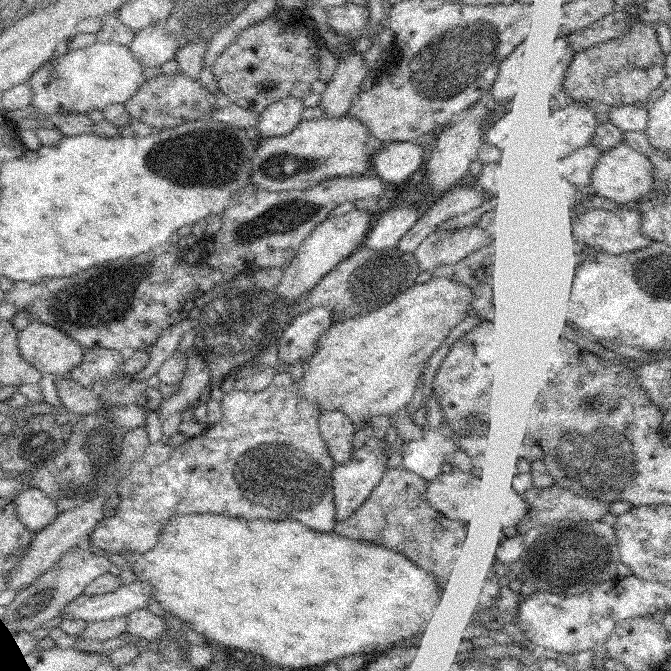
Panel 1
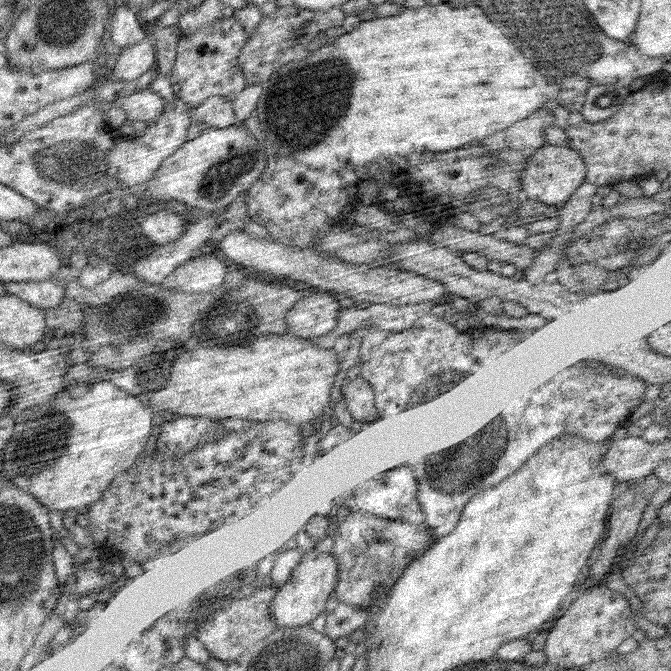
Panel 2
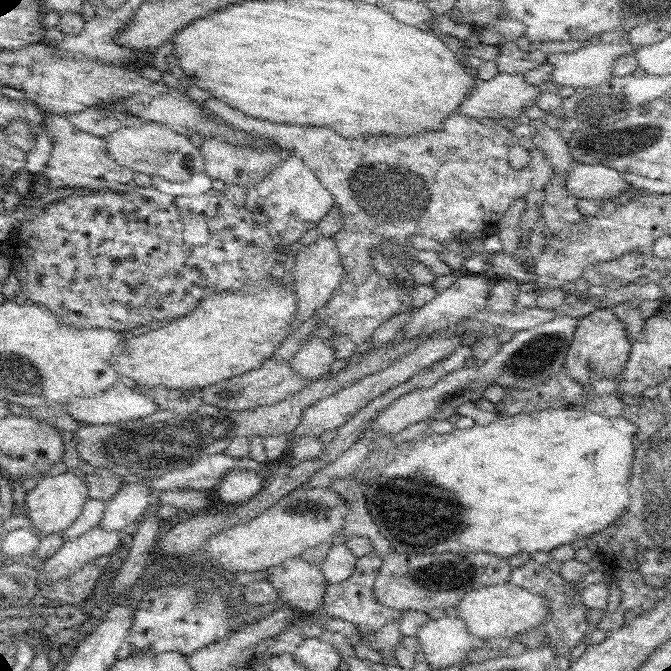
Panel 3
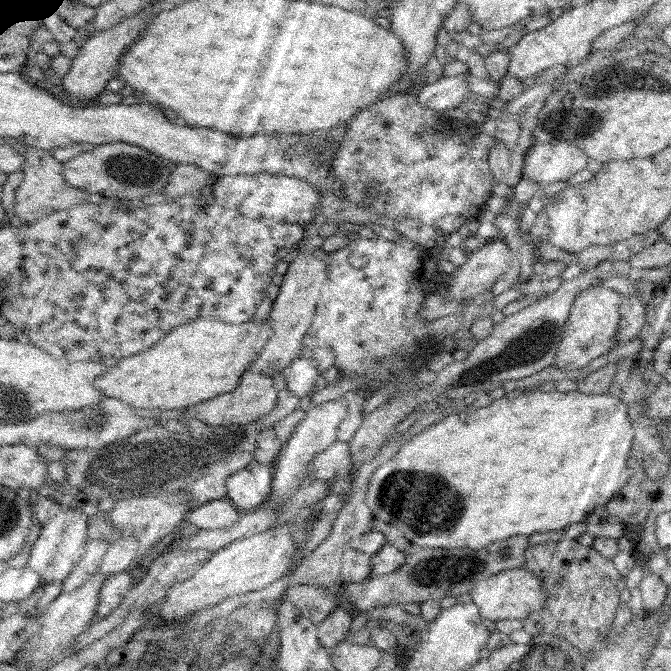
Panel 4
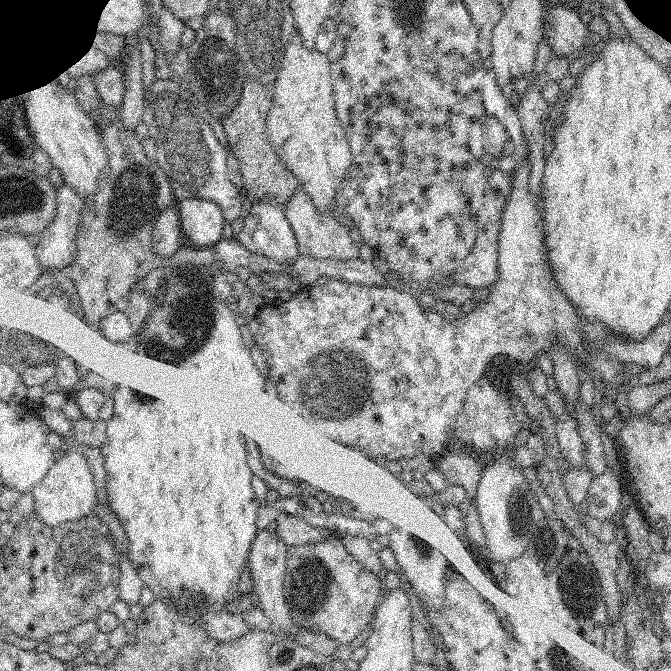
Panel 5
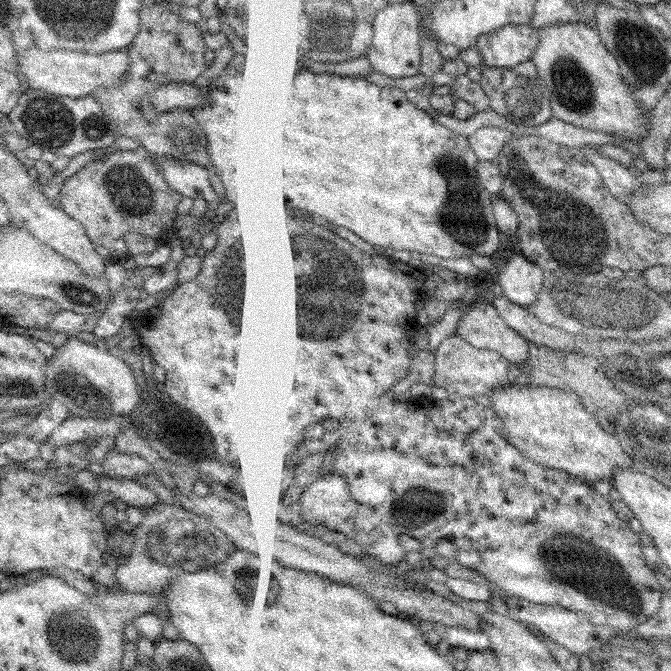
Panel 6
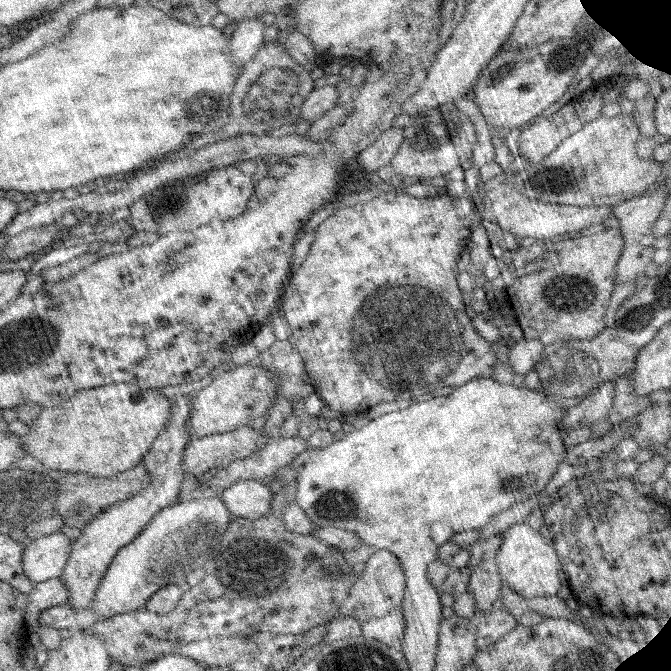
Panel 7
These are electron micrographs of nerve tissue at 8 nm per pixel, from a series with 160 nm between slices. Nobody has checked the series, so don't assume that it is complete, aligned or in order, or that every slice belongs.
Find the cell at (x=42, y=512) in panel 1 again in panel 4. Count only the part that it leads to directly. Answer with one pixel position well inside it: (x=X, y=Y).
(x=548, y=163)

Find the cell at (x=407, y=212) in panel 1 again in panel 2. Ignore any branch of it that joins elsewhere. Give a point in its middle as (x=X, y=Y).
(x=208, y=273)

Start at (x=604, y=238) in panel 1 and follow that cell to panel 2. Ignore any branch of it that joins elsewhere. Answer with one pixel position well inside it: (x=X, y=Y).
(x=35, y=378)

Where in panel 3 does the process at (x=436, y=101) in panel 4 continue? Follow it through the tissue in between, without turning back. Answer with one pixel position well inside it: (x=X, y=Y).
(x=505, y=96)

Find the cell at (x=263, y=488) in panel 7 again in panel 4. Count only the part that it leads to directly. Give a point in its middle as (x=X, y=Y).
(x=247, y=489)

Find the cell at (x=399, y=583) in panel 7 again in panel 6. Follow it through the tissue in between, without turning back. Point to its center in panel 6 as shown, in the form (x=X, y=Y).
(x=486, y=144)

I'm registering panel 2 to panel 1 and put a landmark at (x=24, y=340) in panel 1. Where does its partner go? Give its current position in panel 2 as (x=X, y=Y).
(x=581, y=154)

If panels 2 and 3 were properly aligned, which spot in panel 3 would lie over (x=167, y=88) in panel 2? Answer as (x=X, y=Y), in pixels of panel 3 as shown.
(x=318, y=610)

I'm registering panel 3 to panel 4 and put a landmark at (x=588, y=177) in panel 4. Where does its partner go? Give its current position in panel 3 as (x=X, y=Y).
(x=602, y=202)

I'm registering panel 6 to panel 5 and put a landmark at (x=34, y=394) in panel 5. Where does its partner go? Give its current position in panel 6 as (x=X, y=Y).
(x=480, y=64)

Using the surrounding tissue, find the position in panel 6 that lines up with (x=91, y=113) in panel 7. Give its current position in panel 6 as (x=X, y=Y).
(x=344, y=666)

